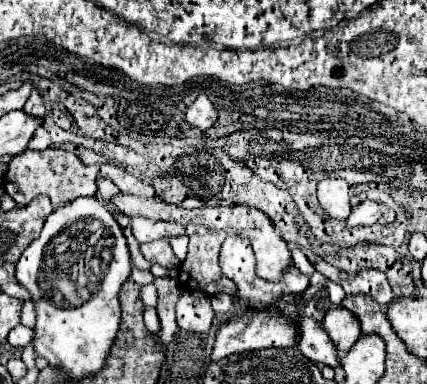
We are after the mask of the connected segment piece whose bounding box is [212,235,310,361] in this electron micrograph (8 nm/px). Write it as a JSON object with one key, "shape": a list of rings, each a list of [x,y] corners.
{"shape":[[[230,235],[220,251],[220,267],[226,277],[230,277],[238,285],[238,299],[246,301],[246,311],[234,315],[230,321],[222,323],[216,331],[216,343],[212,351],[212,361],[220,361],[222,357],[228,357],[232,353],[246,353],[266,347],[296,347],[298,343],[298,325],[294,319],[290,319],[284,313],[270,311],[278,297],[290,295],[290,293],[304,293],[310,285],[308,277],[300,273],[296,267],[288,265],[284,271],[284,277],[280,281],[264,281],[254,271],[254,253],[250,247],[250,241],[246,237]]]}

